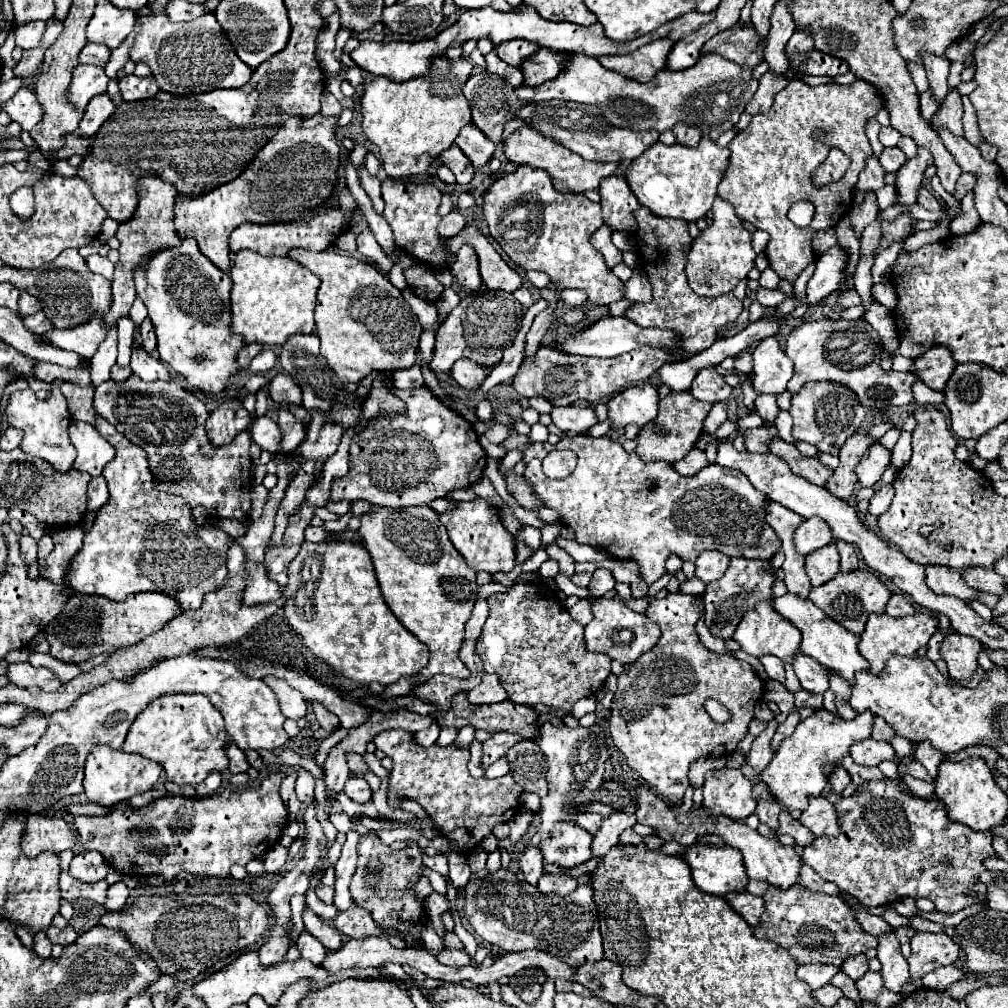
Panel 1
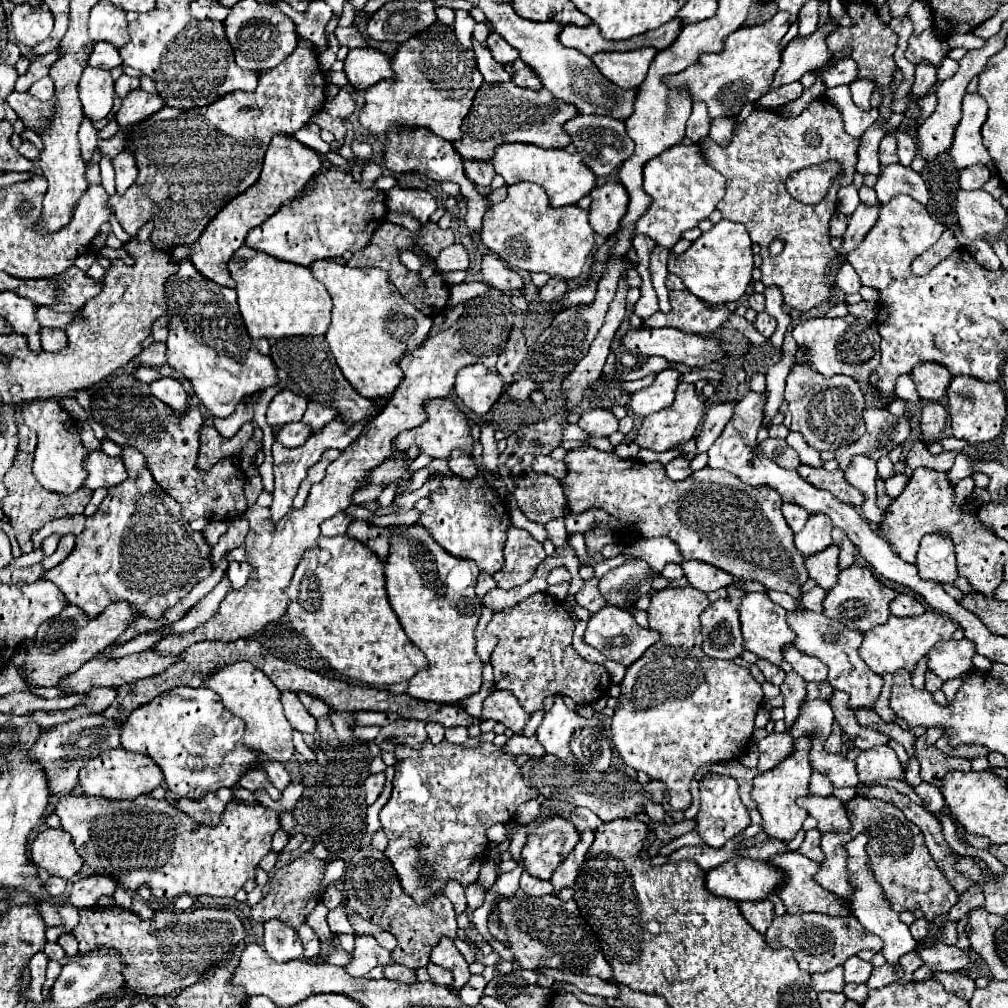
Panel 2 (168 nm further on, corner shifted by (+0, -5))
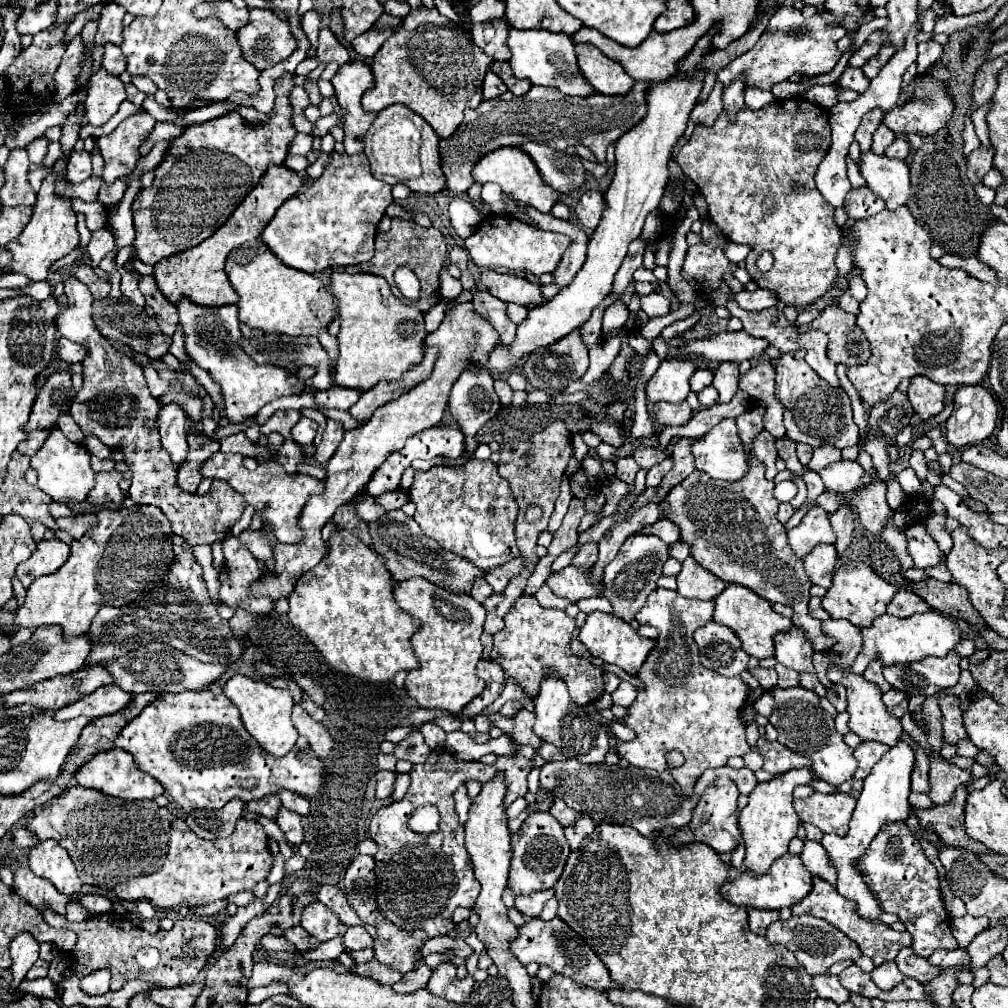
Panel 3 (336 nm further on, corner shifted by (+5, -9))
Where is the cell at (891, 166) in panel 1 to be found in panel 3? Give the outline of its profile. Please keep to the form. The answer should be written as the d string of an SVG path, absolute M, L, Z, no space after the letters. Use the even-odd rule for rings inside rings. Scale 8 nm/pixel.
M880 125L880 127L876 129L874 137L872 137L872 151L874 151L876 155L884 155L886 147L890 147L890 145L894 143L894 139L896 139L896 135L894 135L888 127Z

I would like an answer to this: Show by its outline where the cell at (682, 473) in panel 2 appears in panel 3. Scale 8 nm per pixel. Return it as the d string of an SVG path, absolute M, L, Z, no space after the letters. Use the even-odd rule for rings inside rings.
M670 457L664 459L662 463L656 463L656 465L648 471L648 475L646 475L646 487L656 487L670 469L672 469L672 459L670 459Z

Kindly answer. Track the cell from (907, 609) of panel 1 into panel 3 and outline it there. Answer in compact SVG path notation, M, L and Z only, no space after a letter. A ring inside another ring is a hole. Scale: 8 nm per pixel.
M898 591L888 603L888 613L894 617L912 617L914 613L926 613L930 605L912 591Z

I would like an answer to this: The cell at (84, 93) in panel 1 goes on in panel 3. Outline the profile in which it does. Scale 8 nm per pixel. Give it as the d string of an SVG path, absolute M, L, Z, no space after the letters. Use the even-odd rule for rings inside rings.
M100 67L88 83L88 93L84 101L88 123L94 127L104 125L118 111L124 99L124 83Z

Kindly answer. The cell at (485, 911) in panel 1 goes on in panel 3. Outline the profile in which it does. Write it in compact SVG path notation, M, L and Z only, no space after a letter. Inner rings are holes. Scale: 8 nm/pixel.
M540 917L530 919L530 923L524 923L522 927L518 927L518 937L510 941L510 949L524 965L528 965L528 963L548 965L554 969L554 973L572 977L572 981L576 981L584 987L588 985L592 989L604 991L614 985L604 963L586 945L586 941L576 931L572 931L560 917L554 917L550 921L542 921Z

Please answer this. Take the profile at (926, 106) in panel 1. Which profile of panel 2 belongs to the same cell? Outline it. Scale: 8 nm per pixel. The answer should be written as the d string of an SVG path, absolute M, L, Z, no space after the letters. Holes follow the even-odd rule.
M919 63L915 69L915 83L911 87L911 93L915 95L925 95L929 91L929 87L933 83L937 83L937 67L933 67L931 63Z

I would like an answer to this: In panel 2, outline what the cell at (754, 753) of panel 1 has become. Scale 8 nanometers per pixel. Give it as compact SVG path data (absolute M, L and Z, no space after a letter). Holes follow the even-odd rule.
M771 733L759 741L759 773L765 773L779 765L793 753L793 739L787 733Z

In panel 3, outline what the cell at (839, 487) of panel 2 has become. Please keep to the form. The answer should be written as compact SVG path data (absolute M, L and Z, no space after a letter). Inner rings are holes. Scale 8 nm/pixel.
M882 481L872 483L868 487L864 487L862 491L854 493L850 499L846 499L842 503L844 507L856 509L858 521L864 525L864 529L868 529L870 533L880 531L884 519L888 515L892 515L892 509L886 503L886 485Z

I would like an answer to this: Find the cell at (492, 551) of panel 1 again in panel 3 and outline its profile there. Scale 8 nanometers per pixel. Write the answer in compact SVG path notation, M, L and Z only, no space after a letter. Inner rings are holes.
M472 457L470 461L466 461L466 465L458 469L432 467L428 471L418 471L410 487L410 501L416 505L414 521L422 527L424 535L436 539L442 549L468 559L482 571L492 571L500 567L502 563L508 563L508 559L514 559L520 553L516 547L516 537L514 537L518 505L514 501L508 481L498 475L498 465L492 463L490 459L480 461Z

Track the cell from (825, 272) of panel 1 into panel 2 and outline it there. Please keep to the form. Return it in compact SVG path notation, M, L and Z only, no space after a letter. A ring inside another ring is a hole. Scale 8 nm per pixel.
M859 203L859 207L853 211L853 215L849 217L847 231L845 231L845 241L839 249L841 261L845 261L847 253L851 249L855 249L861 243L861 239L865 237L865 233L873 227L873 223L877 221L877 215L879 215L879 207L881 207L881 203L877 203L877 205Z

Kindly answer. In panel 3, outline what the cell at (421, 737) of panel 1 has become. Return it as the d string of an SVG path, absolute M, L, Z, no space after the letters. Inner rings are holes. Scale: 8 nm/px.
M426 723L420 727L420 733L424 735L424 741L430 749L442 749L446 733L436 723Z

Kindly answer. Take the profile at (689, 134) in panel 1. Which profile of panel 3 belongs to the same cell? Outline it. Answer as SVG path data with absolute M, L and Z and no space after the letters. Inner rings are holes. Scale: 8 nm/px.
M716 83L714 89L712 89L712 93L710 93L710 97L694 107L692 121L696 125L712 127L720 113L722 113L722 87L720 87L720 83Z

